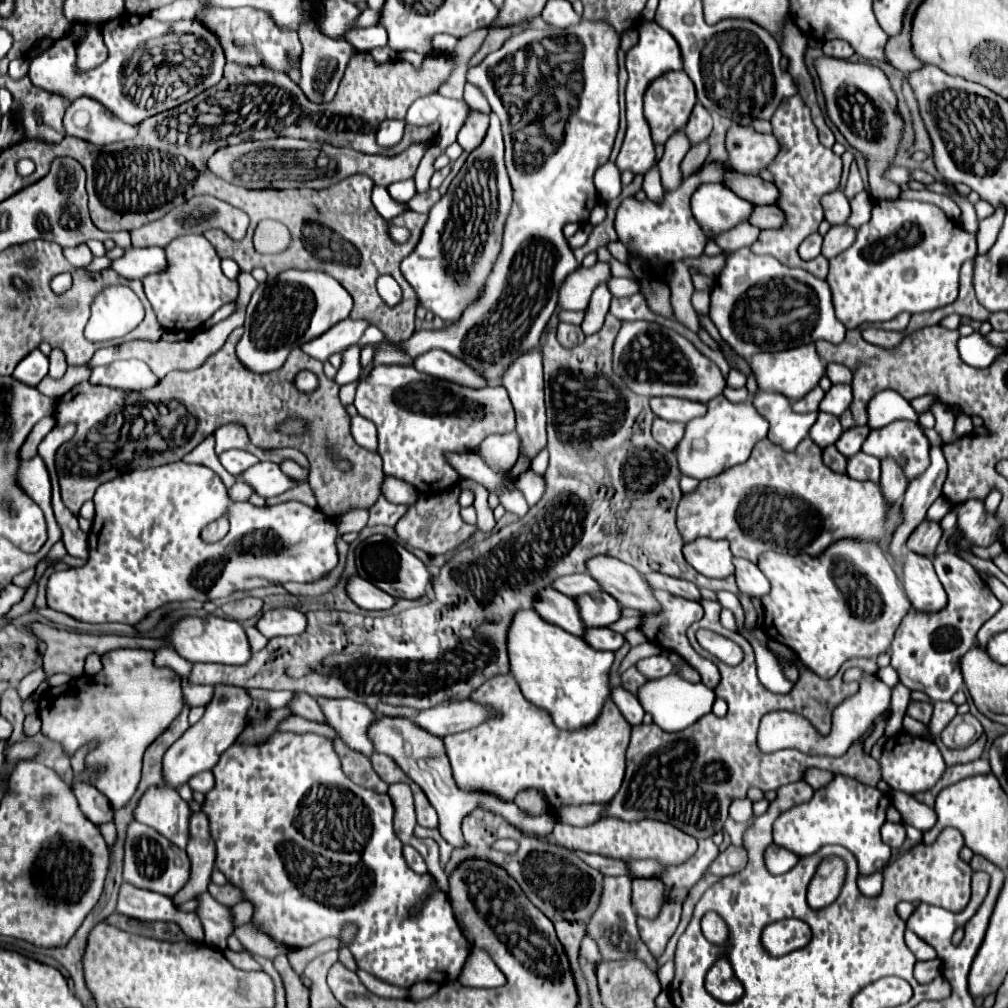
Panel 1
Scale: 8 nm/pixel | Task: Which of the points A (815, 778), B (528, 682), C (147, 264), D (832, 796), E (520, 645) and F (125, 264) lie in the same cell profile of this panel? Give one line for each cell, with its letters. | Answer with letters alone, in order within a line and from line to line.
A
B E
C F
D

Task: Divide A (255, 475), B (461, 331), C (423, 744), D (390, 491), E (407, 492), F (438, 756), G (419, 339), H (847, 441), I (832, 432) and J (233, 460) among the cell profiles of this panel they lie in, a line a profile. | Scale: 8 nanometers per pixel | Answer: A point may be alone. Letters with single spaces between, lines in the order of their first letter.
A
B G
C F
D E
H
I
J

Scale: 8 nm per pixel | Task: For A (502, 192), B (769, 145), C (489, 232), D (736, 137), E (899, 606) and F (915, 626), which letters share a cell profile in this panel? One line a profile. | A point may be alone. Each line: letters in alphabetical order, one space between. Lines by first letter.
A C
B D
E
F

